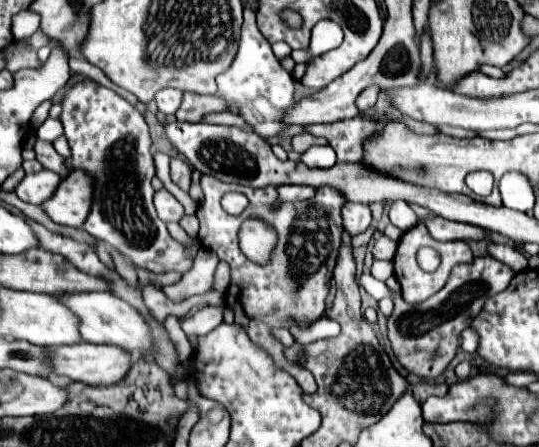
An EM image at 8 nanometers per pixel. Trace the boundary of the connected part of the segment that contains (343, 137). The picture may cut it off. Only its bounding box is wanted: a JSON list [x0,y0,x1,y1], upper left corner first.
[307,117,381,161]

